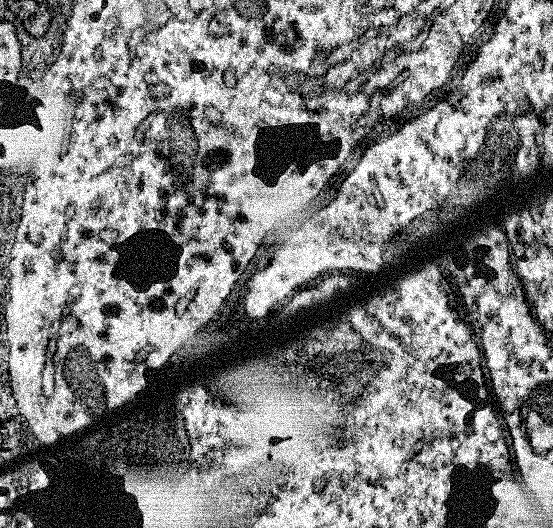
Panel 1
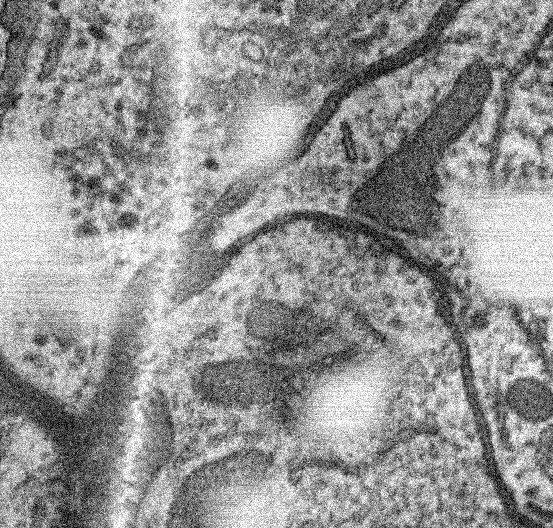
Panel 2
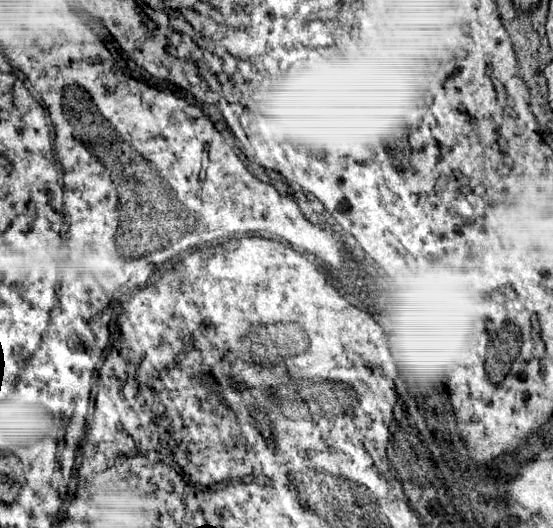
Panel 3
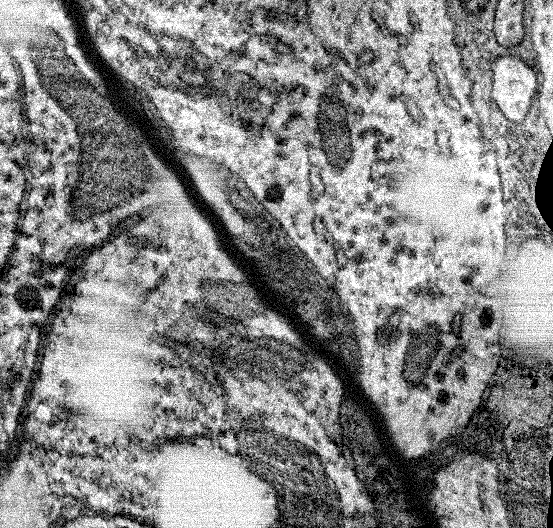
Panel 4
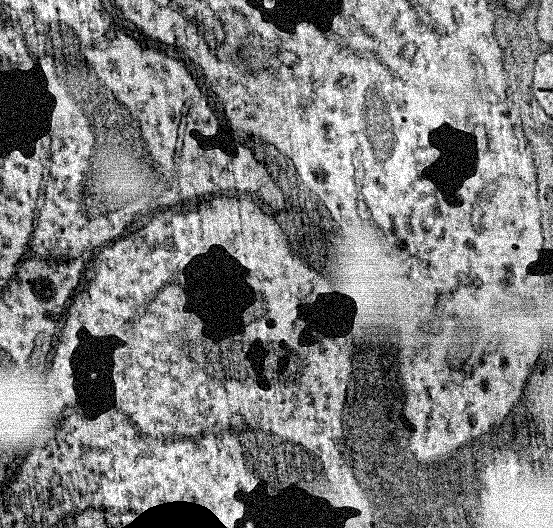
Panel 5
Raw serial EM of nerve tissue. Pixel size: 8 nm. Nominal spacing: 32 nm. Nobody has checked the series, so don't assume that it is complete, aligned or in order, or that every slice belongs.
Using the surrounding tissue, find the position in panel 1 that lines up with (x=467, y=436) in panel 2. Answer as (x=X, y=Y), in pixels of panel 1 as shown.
(x=489, y=441)

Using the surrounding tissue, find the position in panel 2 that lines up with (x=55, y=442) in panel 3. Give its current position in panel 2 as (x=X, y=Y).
(x=504, y=418)

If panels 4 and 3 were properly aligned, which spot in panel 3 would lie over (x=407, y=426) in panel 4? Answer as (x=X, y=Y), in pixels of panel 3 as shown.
(x=492, y=429)

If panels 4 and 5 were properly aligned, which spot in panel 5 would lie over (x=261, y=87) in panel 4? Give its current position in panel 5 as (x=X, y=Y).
(x=309, y=70)

